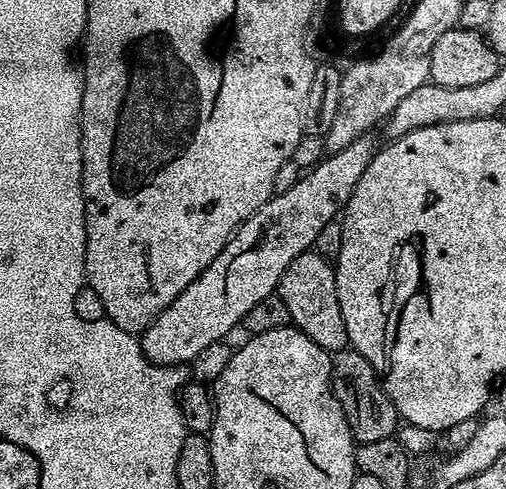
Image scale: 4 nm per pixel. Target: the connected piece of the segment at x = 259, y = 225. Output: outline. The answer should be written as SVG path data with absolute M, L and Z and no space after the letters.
M371 134L358 137L358 141L346 145L346 149L321 159L315 167L305 170L301 174L304 176L297 183L290 184L285 191L277 190L266 201L266 205L259 207L242 223L233 233L231 241L224 246L222 253L218 253L218 257L214 257L214 261L206 265L204 272L190 285L186 285L186 289L182 289L182 293L178 293L178 297L174 297L168 308L139 336L144 356L150 362L160 363L163 367L188 365L194 357L198 357L198 353L202 353L202 349L227 340L227 335L243 324L246 313L250 313L250 309L254 309L258 301L270 297L279 288L282 273L286 273L286 265L290 265L294 257L315 244L318 233L322 233L322 225L333 222L341 214L344 204L354 193L354 185L362 177L362 173L366 173L366 165L370 165L377 153L378 143L372 138Z

